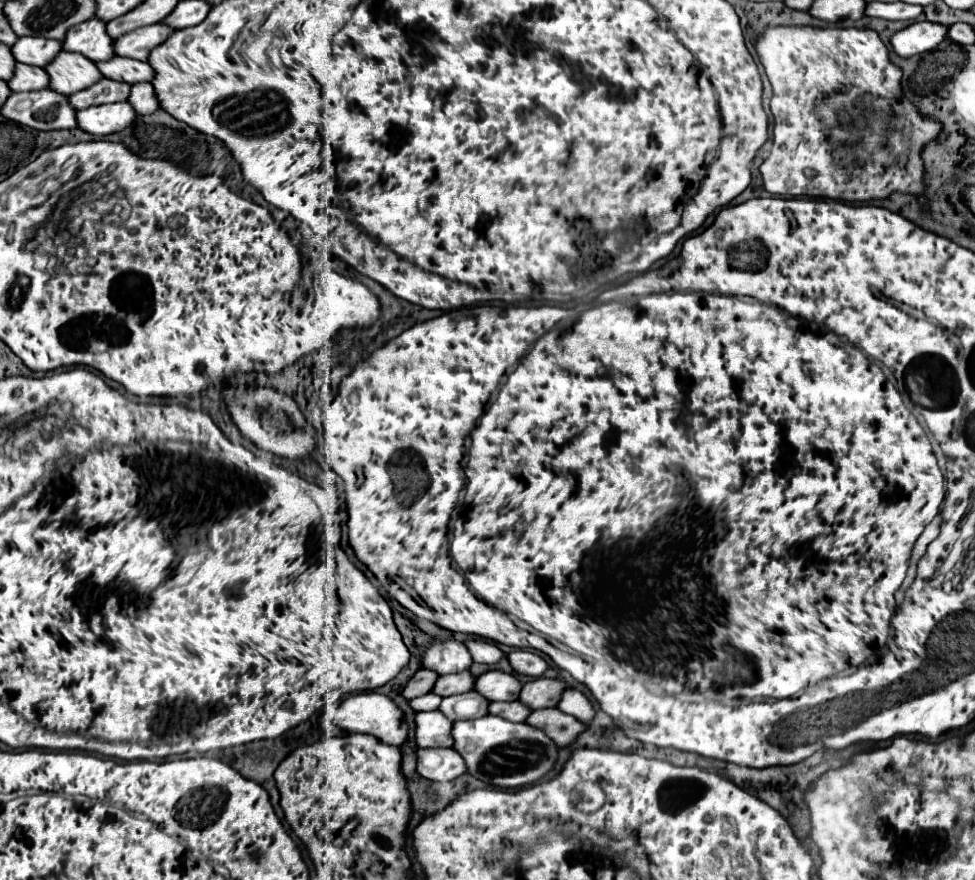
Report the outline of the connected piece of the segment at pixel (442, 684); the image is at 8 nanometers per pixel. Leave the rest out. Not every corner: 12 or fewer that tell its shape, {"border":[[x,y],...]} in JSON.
{"border":[[464,670],[440,676],[434,694],[452,696],[474,690],[476,678]]}

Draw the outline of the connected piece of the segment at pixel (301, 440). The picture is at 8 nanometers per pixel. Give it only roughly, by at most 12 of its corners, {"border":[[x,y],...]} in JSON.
{"border":[[226,388],[234,424],[258,448],[304,460],[316,430],[272,388]]}

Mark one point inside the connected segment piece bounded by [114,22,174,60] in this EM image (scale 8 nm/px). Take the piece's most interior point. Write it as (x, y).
(138, 44)

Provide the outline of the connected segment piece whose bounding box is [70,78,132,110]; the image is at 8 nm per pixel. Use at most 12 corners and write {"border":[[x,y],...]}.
{"border":[[102,78],[70,96],[76,110],[124,102],[130,84]]}

